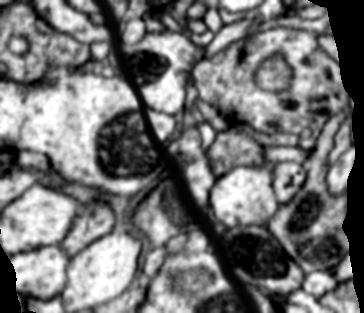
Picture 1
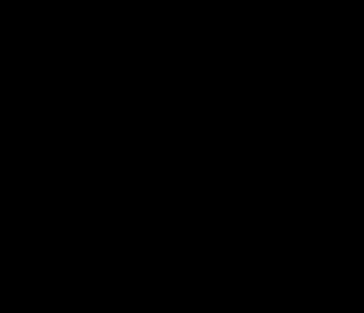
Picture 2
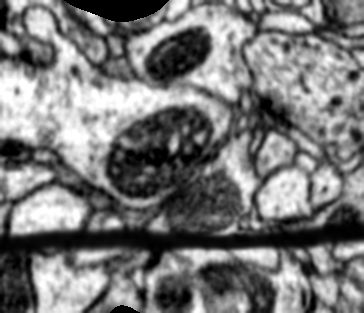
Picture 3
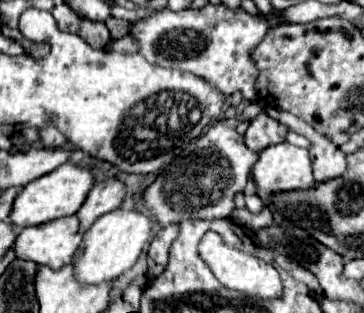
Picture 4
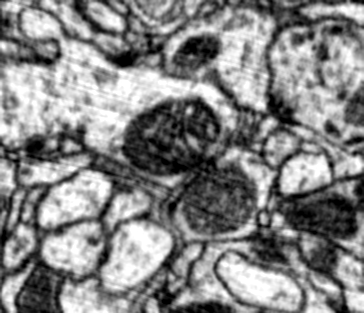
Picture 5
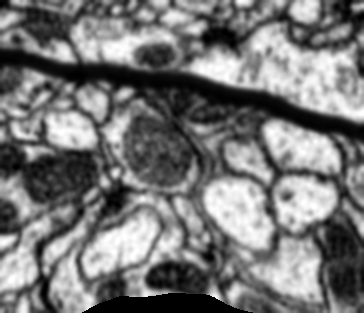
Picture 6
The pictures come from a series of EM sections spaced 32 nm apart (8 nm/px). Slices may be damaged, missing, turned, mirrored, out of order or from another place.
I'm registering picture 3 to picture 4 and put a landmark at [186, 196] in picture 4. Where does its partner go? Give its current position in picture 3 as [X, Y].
[196, 224]

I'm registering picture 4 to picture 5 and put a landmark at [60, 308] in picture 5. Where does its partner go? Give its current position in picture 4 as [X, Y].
[40, 293]

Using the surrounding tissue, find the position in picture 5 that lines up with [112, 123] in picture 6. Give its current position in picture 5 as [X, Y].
[263, 169]

